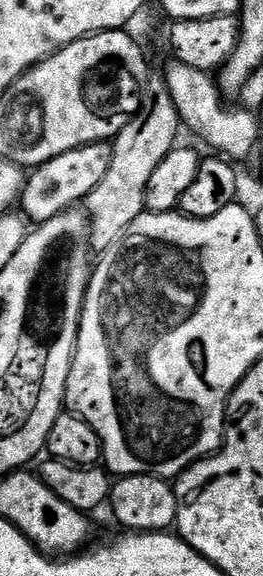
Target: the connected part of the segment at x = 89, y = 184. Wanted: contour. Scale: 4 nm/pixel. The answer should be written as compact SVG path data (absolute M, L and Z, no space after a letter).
M105 141L79 147L70 153L62 153L49 163L43 163L27 176L24 193L18 200L19 206L21 208L24 206L23 214L33 224L39 225L50 221L69 207L77 206L81 201L87 200L94 185L98 185L98 181L106 177L106 169L110 169L111 160L112 143Z

